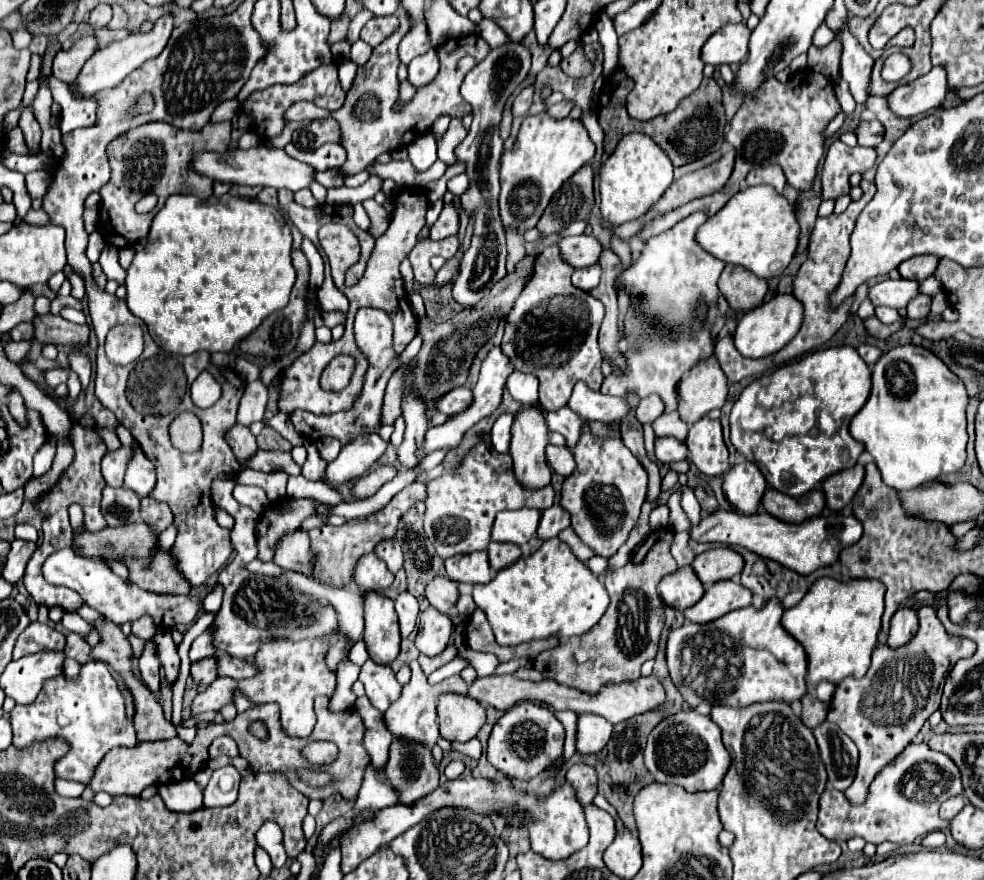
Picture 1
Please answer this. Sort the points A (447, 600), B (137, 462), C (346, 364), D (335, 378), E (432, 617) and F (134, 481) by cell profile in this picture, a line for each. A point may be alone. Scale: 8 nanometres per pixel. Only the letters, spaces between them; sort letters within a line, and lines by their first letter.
A
B F
C D
E

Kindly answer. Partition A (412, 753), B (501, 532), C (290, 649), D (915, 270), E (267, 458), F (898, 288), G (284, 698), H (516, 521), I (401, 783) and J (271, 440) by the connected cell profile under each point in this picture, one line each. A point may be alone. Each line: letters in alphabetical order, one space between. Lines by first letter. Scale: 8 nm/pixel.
A I
B H
C G
D
E
F
J

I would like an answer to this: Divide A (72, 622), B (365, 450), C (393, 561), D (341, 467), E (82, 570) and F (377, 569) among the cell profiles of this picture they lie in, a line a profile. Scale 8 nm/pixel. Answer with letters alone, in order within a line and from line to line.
A
B D
C
E
F

